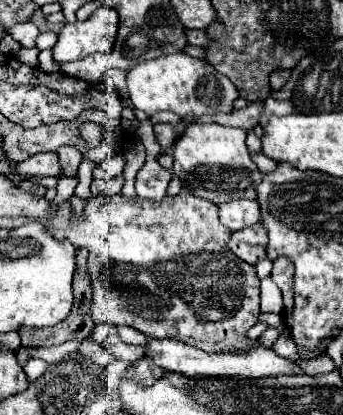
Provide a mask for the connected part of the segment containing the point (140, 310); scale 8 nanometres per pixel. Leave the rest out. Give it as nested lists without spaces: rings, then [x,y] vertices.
[[[180,193],[176,197],[164,197],[162,201],[154,203],[154,201],[142,201],[140,197],[138,199],[126,199],[124,195],[114,195],[114,197],[90,197],[88,199],[88,205],[86,205],[86,217],[84,221],[80,223],[70,223],[70,205],[66,203],[64,207],[60,207],[58,215],[54,217],[52,223],[46,225],[46,229],[50,229],[50,233],[60,241],[60,239],[68,239],[72,241],[74,247],[84,247],[90,251],[90,265],[88,265],[88,273],[90,273],[90,279],[92,279],[92,307],[90,307],[90,315],[92,315],[92,321],[96,325],[100,323],[112,323],[112,325],[128,325],[128,327],[134,327],[138,331],[142,331],[144,335],[148,337],[156,337],[156,339],[164,339],[164,337],[170,337],[170,339],[178,339],[178,341],[184,341],[188,345],[194,345],[202,351],[208,351],[208,353],[214,353],[214,351],[220,351],[220,349],[226,349],[226,347],[232,347],[232,349],[246,349],[246,347],[252,347],[256,345],[254,341],[246,341],[246,331],[256,323],[256,315],[260,313],[260,307],[258,307],[258,301],[260,301],[260,291],[258,289],[250,289],[250,285],[246,283],[246,293],[244,289],[234,289],[234,291],[216,291],[216,289],[208,289],[208,291],[198,291],[194,289],[186,279],[184,279],[184,273],[180,273],[184,269],[184,263],[180,263],[180,257],[182,255],[216,255],[216,253],[230,253],[226,249],[226,239],[230,237],[230,231],[220,225],[218,221],[218,207],[202,197],[196,197],[192,193]]]

